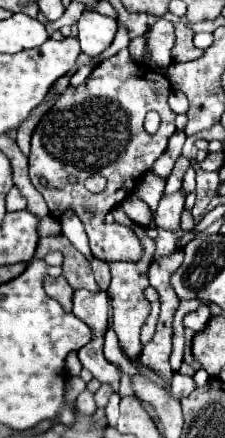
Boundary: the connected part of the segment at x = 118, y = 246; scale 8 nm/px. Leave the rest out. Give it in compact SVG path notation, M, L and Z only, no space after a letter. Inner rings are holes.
M124 48L98 64L84 84L68 86L34 130L28 156L34 188L44 196L52 216L62 218L66 210L78 214L86 226L92 254L104 262L134 262L142 256L142 246L134 232L118 223L104 222L104 216L134 192L138 180L162 156L170 136L176 132L176 114L168 106L168 94L170 82L152 72L152 68L136 64ZM150 110L160 114L160 128L152 136L144 130L144 116ZM96 172L108 180L100 194L92 194L84 186L84 180ZM70 174L78 178L78 184L68 184Z

